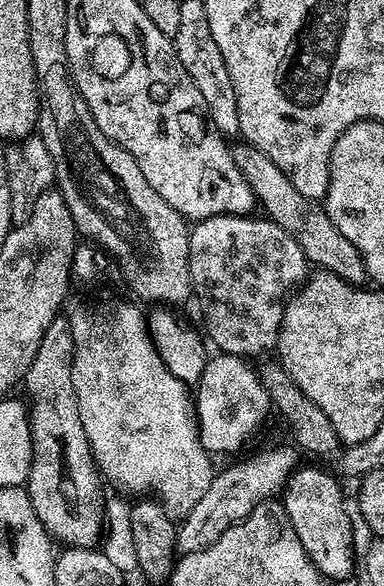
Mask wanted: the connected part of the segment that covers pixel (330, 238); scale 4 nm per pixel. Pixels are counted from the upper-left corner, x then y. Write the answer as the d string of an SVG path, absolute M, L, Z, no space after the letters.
M248 143L240 144L232 146L233 162L235 167L239 167L243 179L247 179L256 204L265 208L262 209L264 216L279 223L279 227L303 247L303 253L312 266L337 274L352 285L364 284L368 273L362 257L355 245L344 238L343 233L331 223L331 219L325 214L324 204L314 203L307 199L307 195L300 193L291 184L291 179L287 179L287 175L283 175L283 171L279 171L279 167L275 167L275 163L267 159L267 155L263 155L263 151Z

